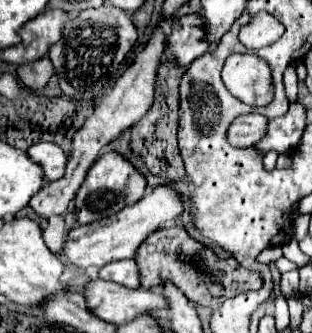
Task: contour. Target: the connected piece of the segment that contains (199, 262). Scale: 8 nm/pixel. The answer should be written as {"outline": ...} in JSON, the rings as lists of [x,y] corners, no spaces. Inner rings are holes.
{"outline":[[[166,225],[166,227],[160,227],[158,233],[150,233],[150,235],[142,241],[142,245],[138,247],[134,259],[136,259],[136,263],[138,263],[138,269],[140,269],[140,285],[142,285],[144,289],[158,289],[158,285],[162,285],[162,281],[172,281],[190,301],[200,303],[200,305],[210,307],[210,309],[218,309],[224,302],[224,297],[226,297],[226,299],[228,299],[228,297],[236,297],[238,293],[260,289],[260,285],[262,285],[262,275],[260,275],[260,273],[242,267],[234,257],[228,257],[228,259],[224,259],[224,261],[216,259],[216,255],[214,255],[208,247],[204,247],[204,245],[196,243],[194,239],[190,239],[188,233],[184,231],[184,227],[180,227],[180,225]],[[212,281],[220,281],[220,283],[224,285],[224,291],[226,291],[224,297],[210,297],[208,287],[210,287]]]}

